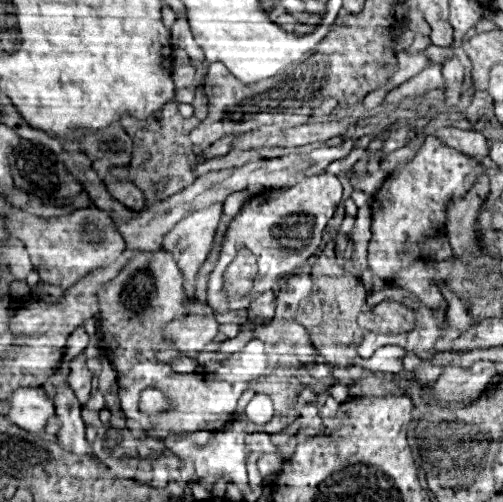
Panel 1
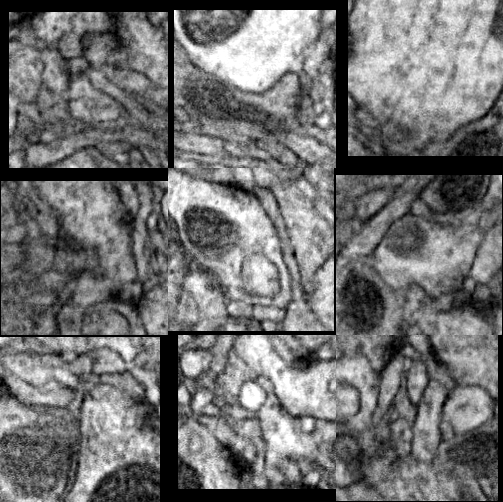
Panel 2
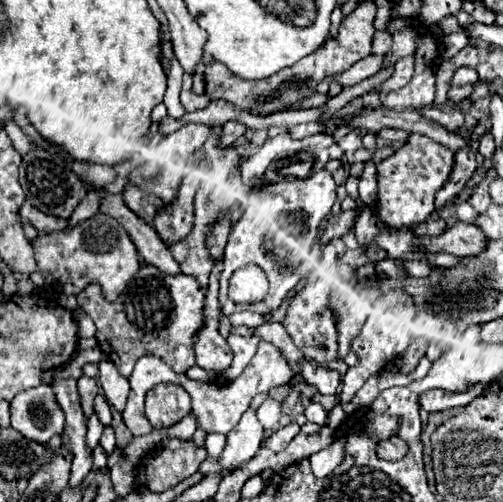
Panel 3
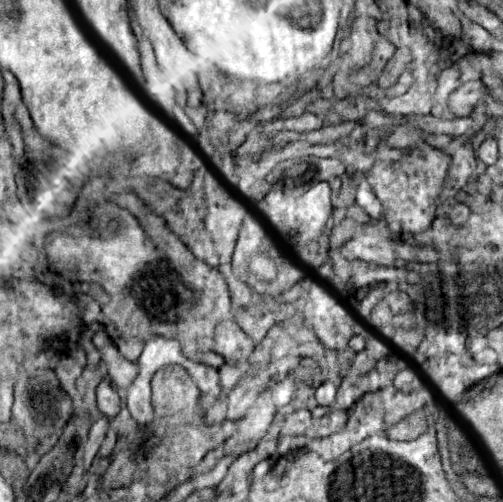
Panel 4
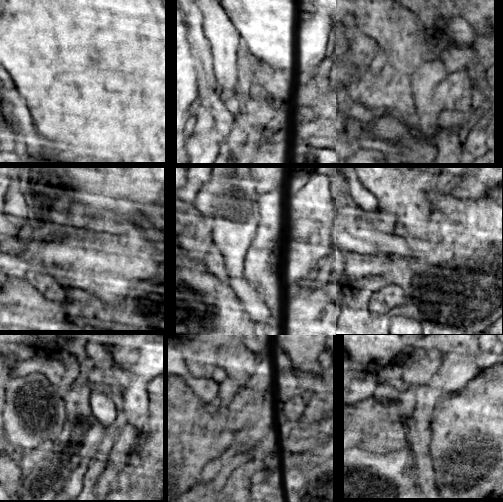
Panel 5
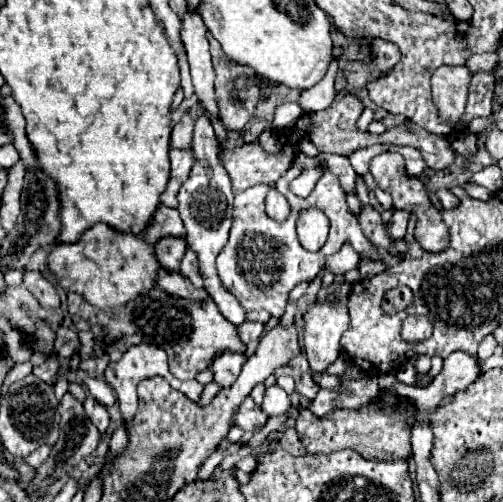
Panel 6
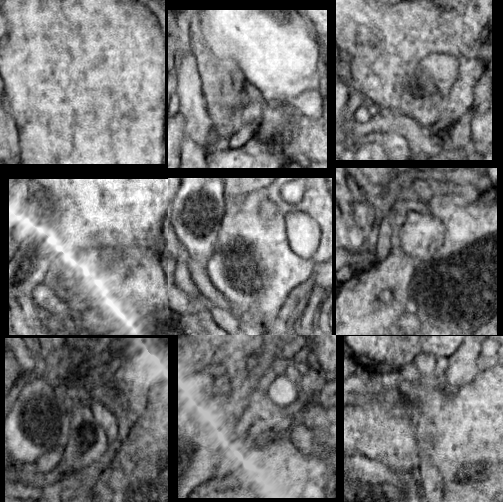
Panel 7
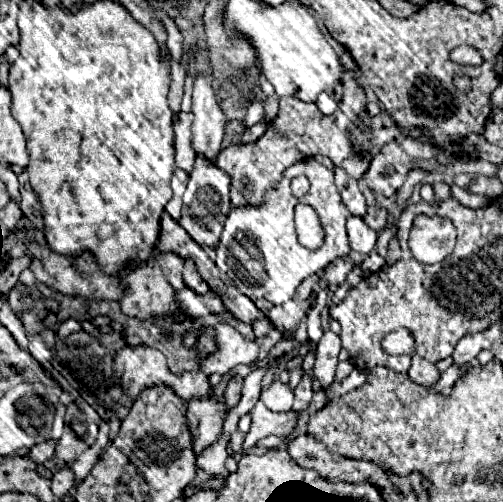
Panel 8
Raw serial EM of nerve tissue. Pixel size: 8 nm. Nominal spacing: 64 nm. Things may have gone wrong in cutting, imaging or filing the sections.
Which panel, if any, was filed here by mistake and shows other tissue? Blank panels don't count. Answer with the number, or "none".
none

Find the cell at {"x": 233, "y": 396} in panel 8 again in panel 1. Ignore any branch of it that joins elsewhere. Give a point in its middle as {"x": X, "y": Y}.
{"x": 188, "y": 334}

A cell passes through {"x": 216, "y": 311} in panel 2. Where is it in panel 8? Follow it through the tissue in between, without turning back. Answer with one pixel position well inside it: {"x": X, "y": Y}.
{"x": 327, "y": 352}

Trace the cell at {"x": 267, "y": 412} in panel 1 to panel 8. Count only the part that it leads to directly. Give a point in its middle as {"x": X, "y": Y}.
{"x": 279, "y": 399}

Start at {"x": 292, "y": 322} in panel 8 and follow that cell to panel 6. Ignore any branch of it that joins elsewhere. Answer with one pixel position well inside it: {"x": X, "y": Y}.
{"x": 171, "y": 436}

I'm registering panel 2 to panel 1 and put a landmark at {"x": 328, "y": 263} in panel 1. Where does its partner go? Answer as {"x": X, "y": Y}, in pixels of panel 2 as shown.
{"x": 172, "y": 259}

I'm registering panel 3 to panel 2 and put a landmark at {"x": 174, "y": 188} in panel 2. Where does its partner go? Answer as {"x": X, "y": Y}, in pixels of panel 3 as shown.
{"x": 319, "y": 189}

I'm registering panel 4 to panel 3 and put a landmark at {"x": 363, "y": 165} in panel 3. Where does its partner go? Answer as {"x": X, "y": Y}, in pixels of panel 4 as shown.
{"x": 362, "y": 174}

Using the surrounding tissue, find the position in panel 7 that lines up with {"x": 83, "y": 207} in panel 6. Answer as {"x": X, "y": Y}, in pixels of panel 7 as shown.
{"x": 87, "y": 214}

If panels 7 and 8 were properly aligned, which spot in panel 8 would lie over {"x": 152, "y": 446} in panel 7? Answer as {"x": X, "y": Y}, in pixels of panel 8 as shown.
{"x": 143, "y": 440}

